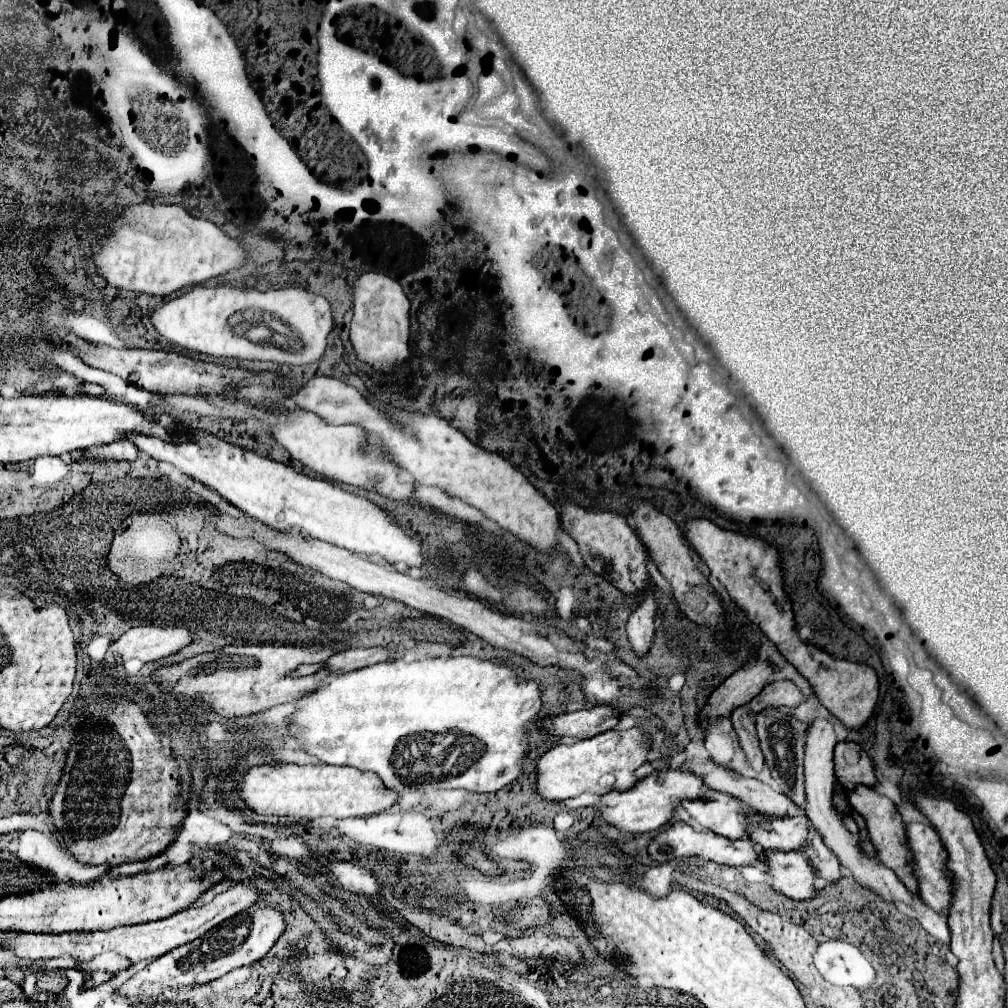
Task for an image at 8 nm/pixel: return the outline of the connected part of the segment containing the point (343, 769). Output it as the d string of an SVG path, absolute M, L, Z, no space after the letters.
M255 766L245 774L239 790L243 792L247 806L257 814L293 816L295 820L317 820L323 816L371 816L385 812L399 798L397 790L385 788L377 774L361 772L351 766Z

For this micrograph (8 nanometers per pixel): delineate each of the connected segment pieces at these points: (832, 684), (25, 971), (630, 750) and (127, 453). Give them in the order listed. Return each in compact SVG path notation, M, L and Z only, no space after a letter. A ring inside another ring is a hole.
M687 518L681 524L681 532L691 550L701 558L703 564L707 564L711 576L719 580L719 584L727 590L731 600L747 612L747 618L753 624L759 624L763 634L773 640L783 656L799 670L799 674L811 682L813 692L819 696L821 704L829 712L833 712L847 728L859 730L861 726L865 726L873 716L879 700L877 674L871 666L851 660L837 660L831 654L825 654L801 642L795 632L791 604L783 592L777 550L767 546L759 538L749 538L737 532L723 530L707 518Z
M13 966L13 968L3 968L3 976L9 976L9 970L19 972L23 978L17 982L17 986L23 990L23 982L27 980L27 976L35 976L35 994L47 994L47 996L57 996L61 994L67 984L67 968L47 968L47 966L31 966L31 968L21 968L21 966Z
M609 730L589 740L577 740L567 744L557 744L541 756L537 762L537 792L547 800L567 800L583 792L605 794L613 788L631 788L637 784L635 770L647 764L647 754L651 752L649 736L639 730Z
M126 439L115 441L100 448L87 449L83 452L87 462L109 462L109 460L131 462L137 458L138 454L138 449Z

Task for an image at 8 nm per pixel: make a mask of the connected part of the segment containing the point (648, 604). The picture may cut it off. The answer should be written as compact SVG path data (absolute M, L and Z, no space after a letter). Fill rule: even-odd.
M647 590L627 620L627 636L635 654L647 654L649 650L651 638L655 634L655 624L653 624L655 612L657 612L655 596L651 590Z

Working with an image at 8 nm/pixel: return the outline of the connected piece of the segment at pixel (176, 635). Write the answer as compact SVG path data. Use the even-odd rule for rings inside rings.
M143 624L143 626L131 628L119 640L115 640L105 654L103 664L117 666L131 658L139 658L141 662L163 660L167 656L177 654L191 642L193 642L193 634L187 626Z

